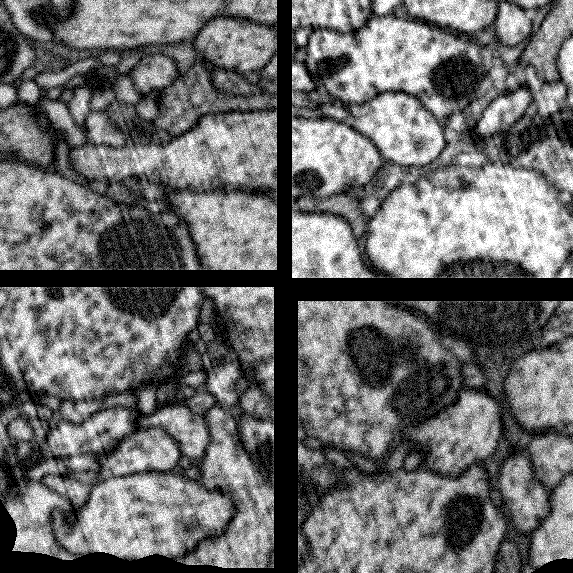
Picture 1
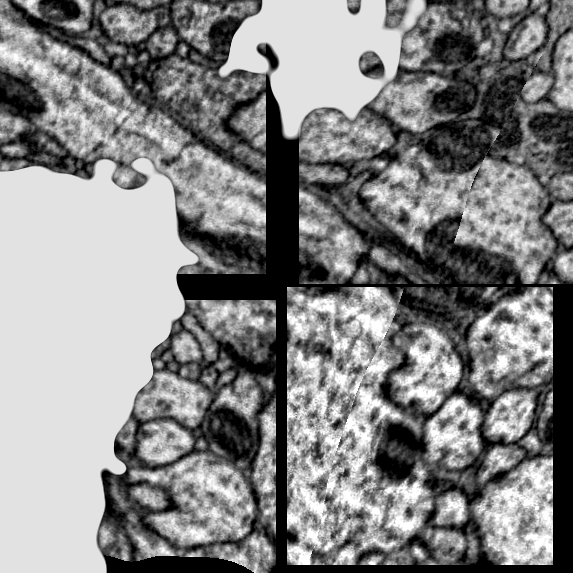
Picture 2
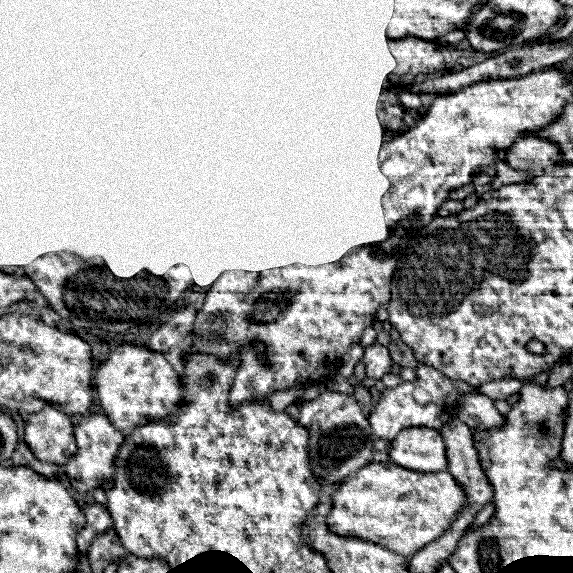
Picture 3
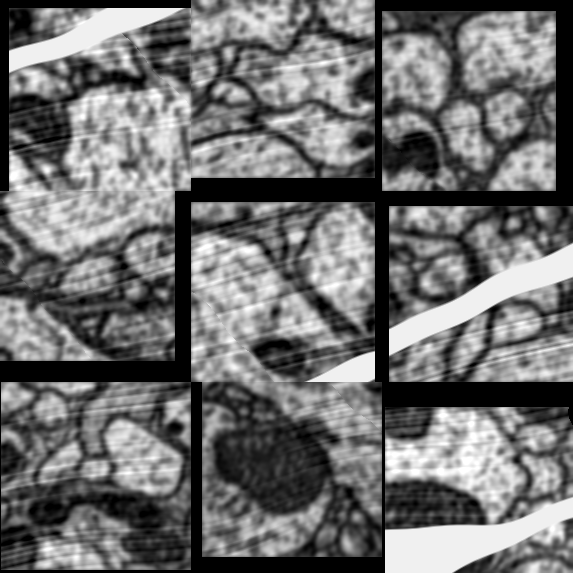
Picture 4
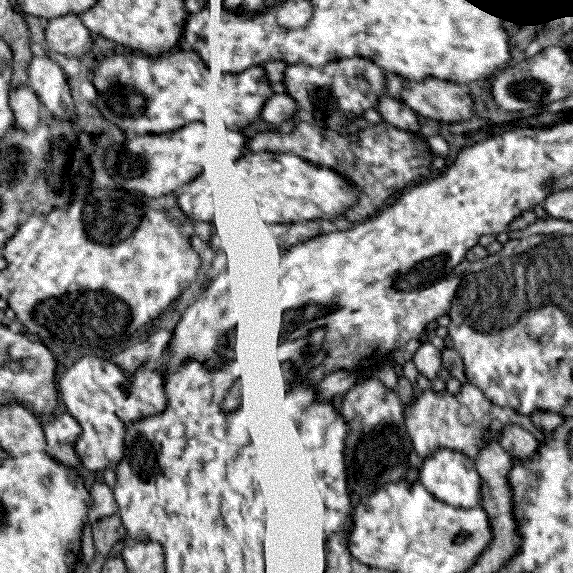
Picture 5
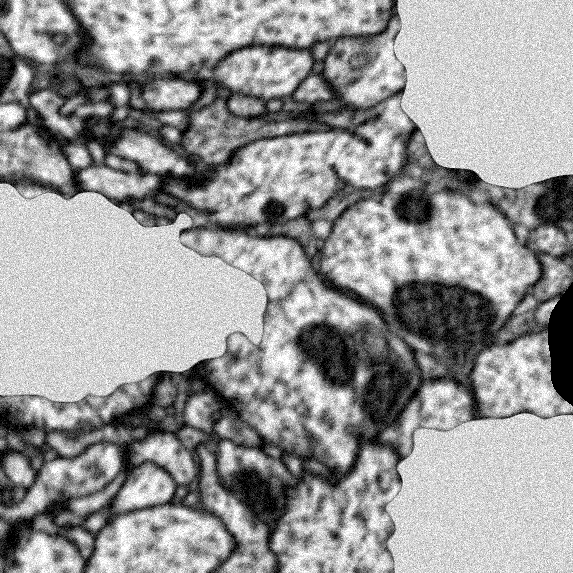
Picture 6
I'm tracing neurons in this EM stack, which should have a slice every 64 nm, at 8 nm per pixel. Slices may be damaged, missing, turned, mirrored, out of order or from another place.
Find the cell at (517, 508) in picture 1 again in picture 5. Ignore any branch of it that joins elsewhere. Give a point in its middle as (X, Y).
(103, 443)

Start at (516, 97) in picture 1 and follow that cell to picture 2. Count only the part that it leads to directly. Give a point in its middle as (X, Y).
(529, 35)

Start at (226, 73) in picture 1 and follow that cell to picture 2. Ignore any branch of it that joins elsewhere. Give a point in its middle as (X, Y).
(162, 43)

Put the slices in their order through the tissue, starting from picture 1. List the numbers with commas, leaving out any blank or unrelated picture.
1, 6, 4, 3, 5, 2

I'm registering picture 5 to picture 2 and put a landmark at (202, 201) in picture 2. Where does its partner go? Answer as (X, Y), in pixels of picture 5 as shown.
(366, 266)

